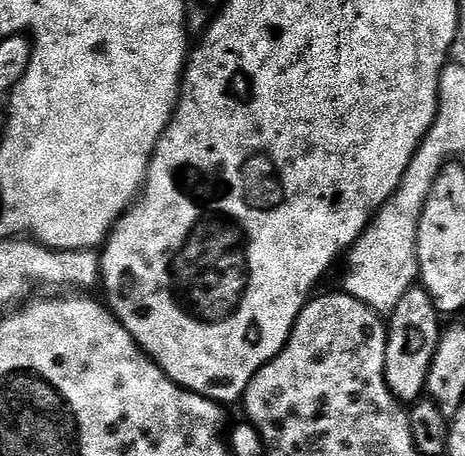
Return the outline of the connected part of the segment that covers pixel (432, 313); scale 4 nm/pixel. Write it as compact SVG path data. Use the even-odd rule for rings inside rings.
M414 285L403 293L403 299L388 316L387 330L385 380L401 404L412 405L426 394L427 373L431 369L431 361L437 352L443 330L442 320L424 287Z

